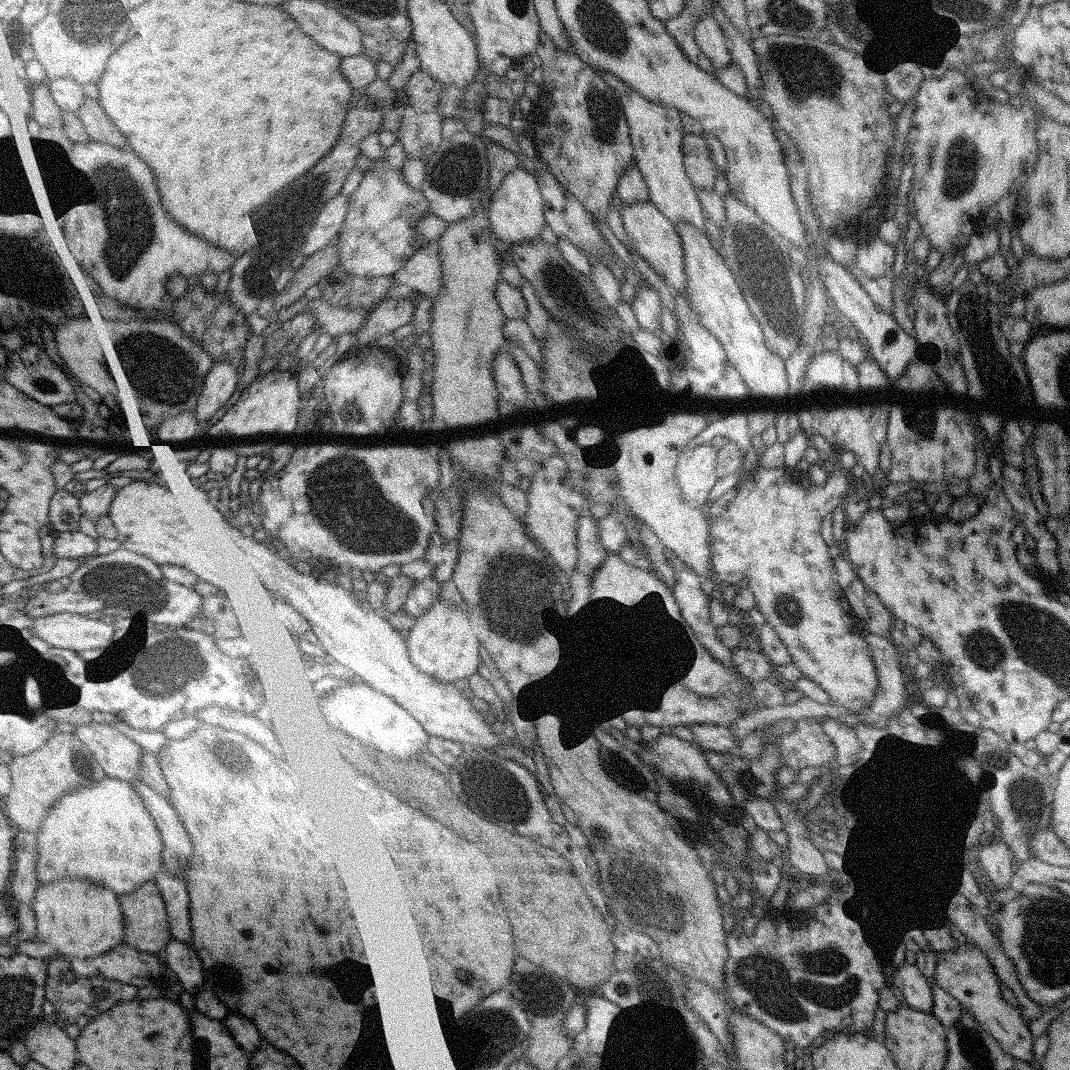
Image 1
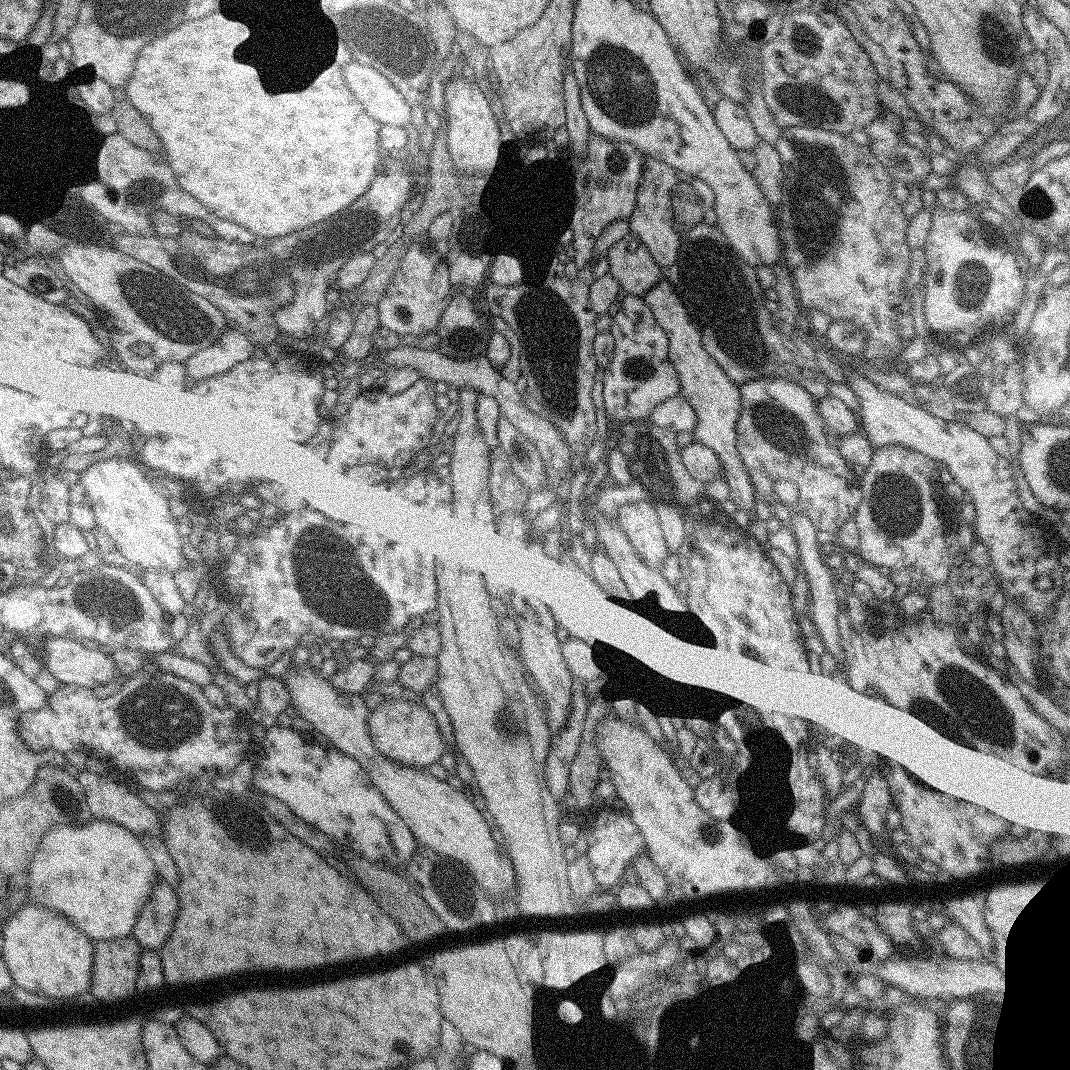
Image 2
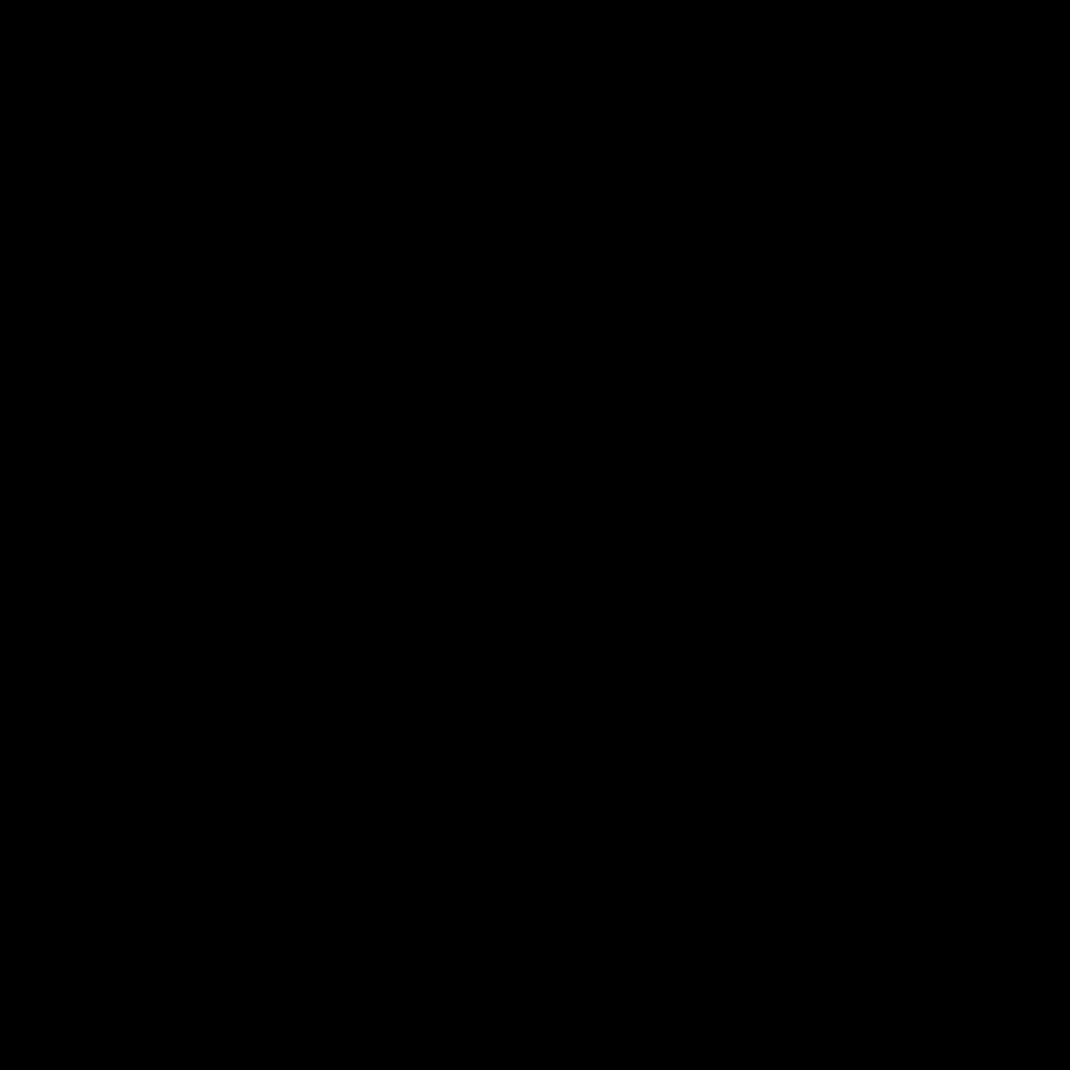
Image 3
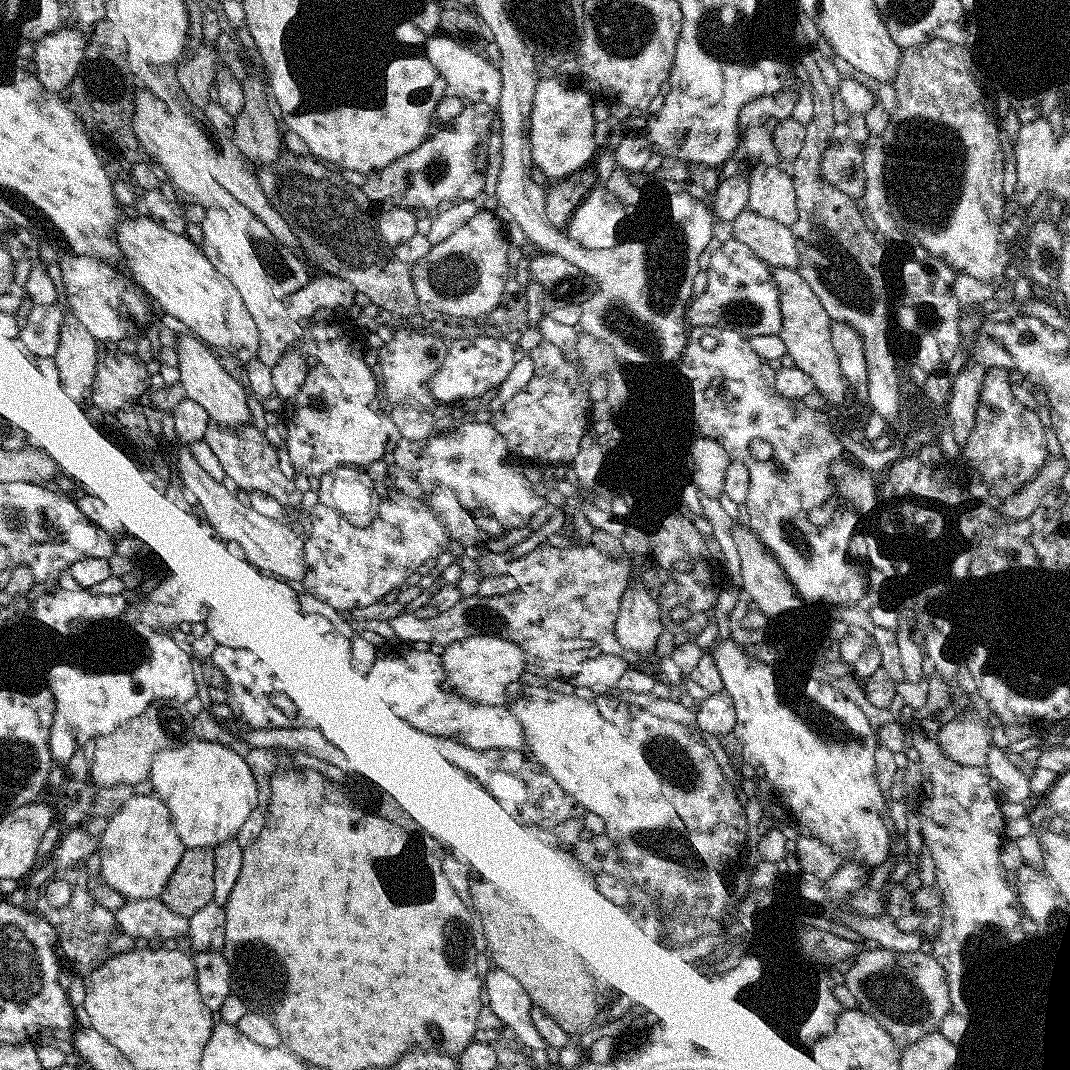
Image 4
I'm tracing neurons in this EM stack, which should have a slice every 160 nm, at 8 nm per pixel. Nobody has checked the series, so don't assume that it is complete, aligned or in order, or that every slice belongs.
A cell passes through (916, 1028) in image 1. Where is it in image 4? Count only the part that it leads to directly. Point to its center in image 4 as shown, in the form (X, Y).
(873, 1054)

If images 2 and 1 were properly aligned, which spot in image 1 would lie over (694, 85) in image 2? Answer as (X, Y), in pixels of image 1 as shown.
(675, 22)

